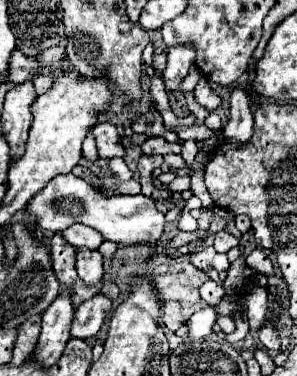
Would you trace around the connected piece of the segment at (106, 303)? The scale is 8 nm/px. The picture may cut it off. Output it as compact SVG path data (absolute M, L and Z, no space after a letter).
M96 294L94 298L82 302L72 320L72 336L74 338L90 338L94 336L106 318L106 310L112 310L112 300L104 294Z

